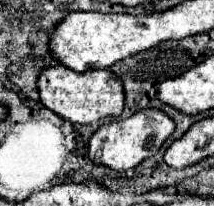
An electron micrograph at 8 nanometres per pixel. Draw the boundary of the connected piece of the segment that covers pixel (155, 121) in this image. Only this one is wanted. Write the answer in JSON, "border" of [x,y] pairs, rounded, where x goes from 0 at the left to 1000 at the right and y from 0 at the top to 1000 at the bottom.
{"border":[[[678,529],[678,549],[621,549],[621,568],[584,587],[472,607],[416,675],[407,762],[453,801],[491,801],[537,830],[593,830],[640,811],[687,762],[715,762],[808,636],[818,597],[799,568],[780,568],[762,539],[734,529]]]}

